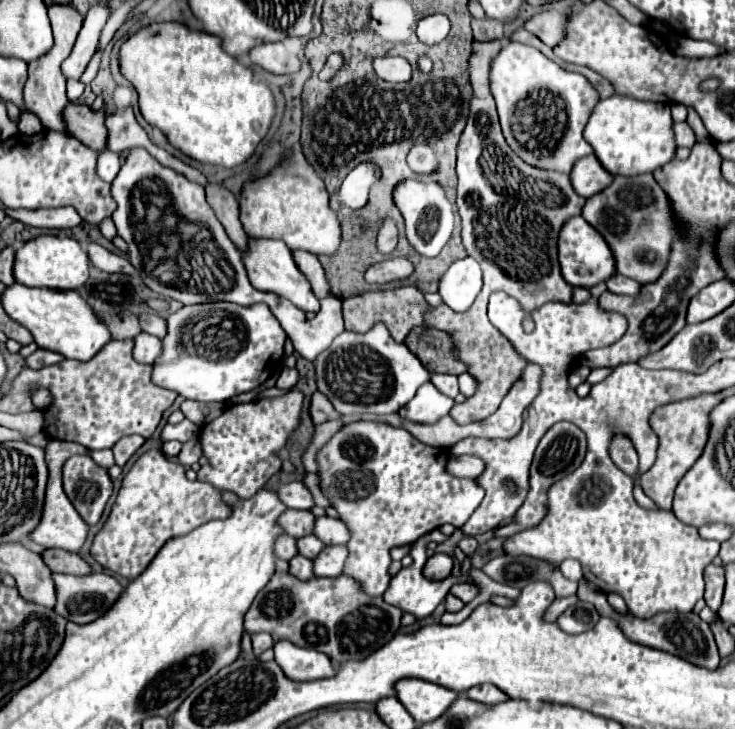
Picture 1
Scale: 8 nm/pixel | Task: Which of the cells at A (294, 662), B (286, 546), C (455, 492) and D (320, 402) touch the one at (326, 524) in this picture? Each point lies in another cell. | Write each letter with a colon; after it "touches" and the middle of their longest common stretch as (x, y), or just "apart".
A: apart
B: apart
C: touches (347, 528)
D: apart

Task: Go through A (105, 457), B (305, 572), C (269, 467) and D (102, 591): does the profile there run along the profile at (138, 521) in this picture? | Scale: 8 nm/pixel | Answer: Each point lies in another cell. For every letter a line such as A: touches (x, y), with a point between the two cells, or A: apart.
A: apart
B: apart
C: touches (210, 483)
D: touches (111, 572)

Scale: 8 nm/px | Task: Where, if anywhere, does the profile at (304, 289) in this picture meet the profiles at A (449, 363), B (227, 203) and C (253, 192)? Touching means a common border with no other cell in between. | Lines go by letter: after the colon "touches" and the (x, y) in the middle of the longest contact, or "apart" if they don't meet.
A: apart
B: touches (248, 246)
C: touches (274, 239)

